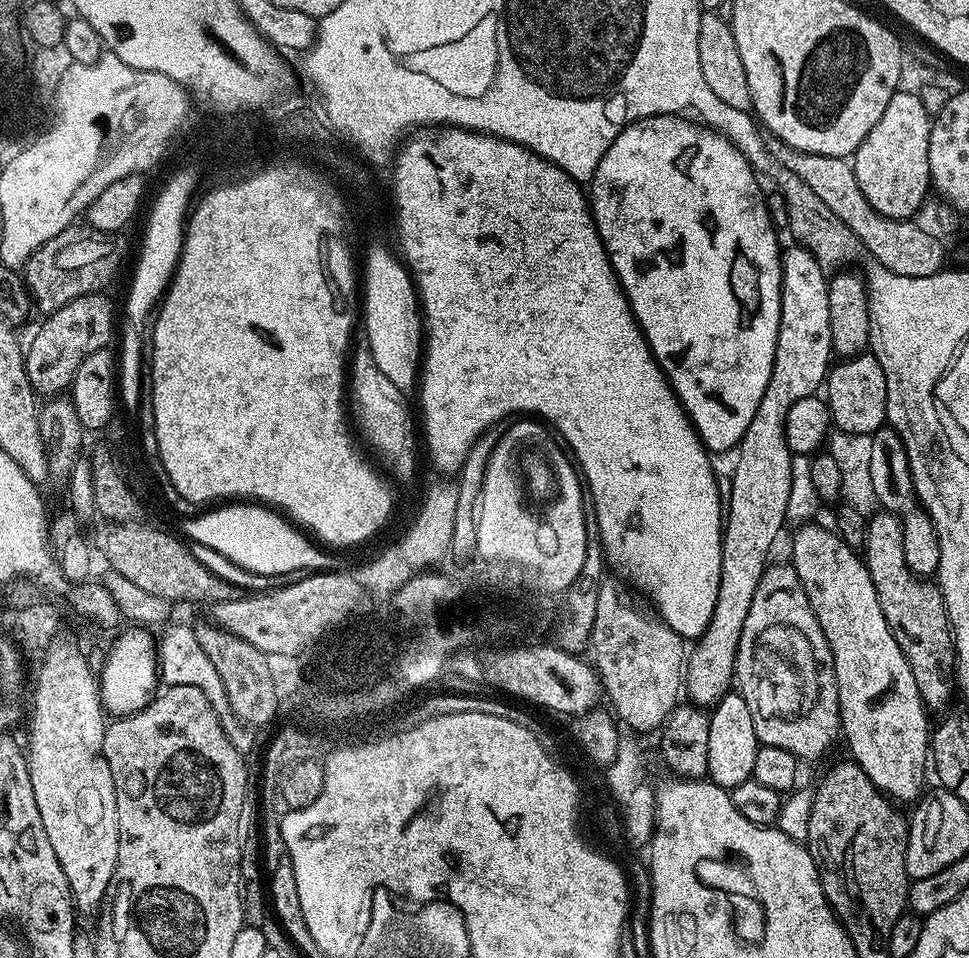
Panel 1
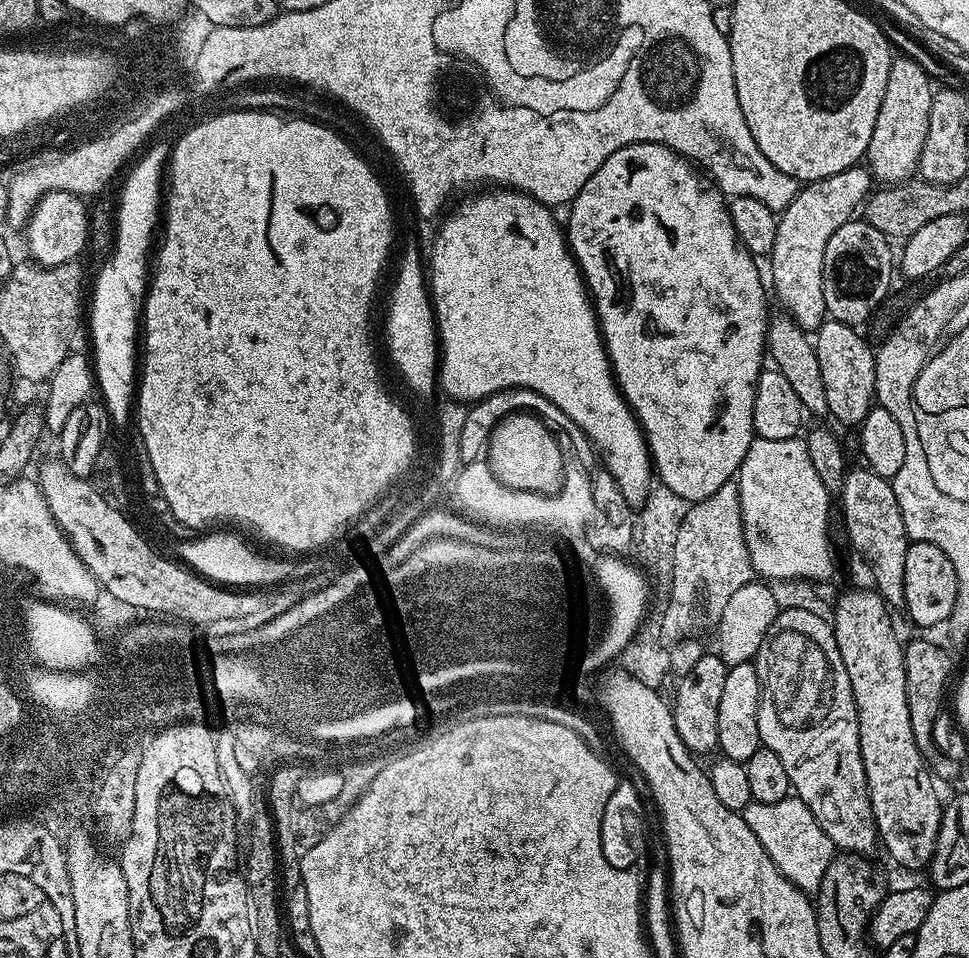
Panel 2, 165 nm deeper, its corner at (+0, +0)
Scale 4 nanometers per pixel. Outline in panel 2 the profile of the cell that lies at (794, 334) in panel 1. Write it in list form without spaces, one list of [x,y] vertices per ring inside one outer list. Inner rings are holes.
[[[857,166],[854,168],[847,168],[838,174],[830,174],[830,178],[822,178],[821,180],[814,180],[805,183],[795,198],[790,202],[790,206],[786,206],[786,210],[779,213],[777,222],[777,238],[774,240],[774,246],[770,255],[772,261],[772,284],[776,287],[776,296],[780,299],[779,306],[785,313],[788,313],[796,324],[805,330],[815,330],[824,323],[826,319],[826,298],[822,294],[822,270],[824,269],[824,259],[826,258],[826,242],[830,242],[830,237],[834,235],[834,230],[838,230],[838,226],[842,226],[847,220],[853,219],[857,215],[858,209],[865,203],[866,197],[873,191],[874,177],[867,167]]]

